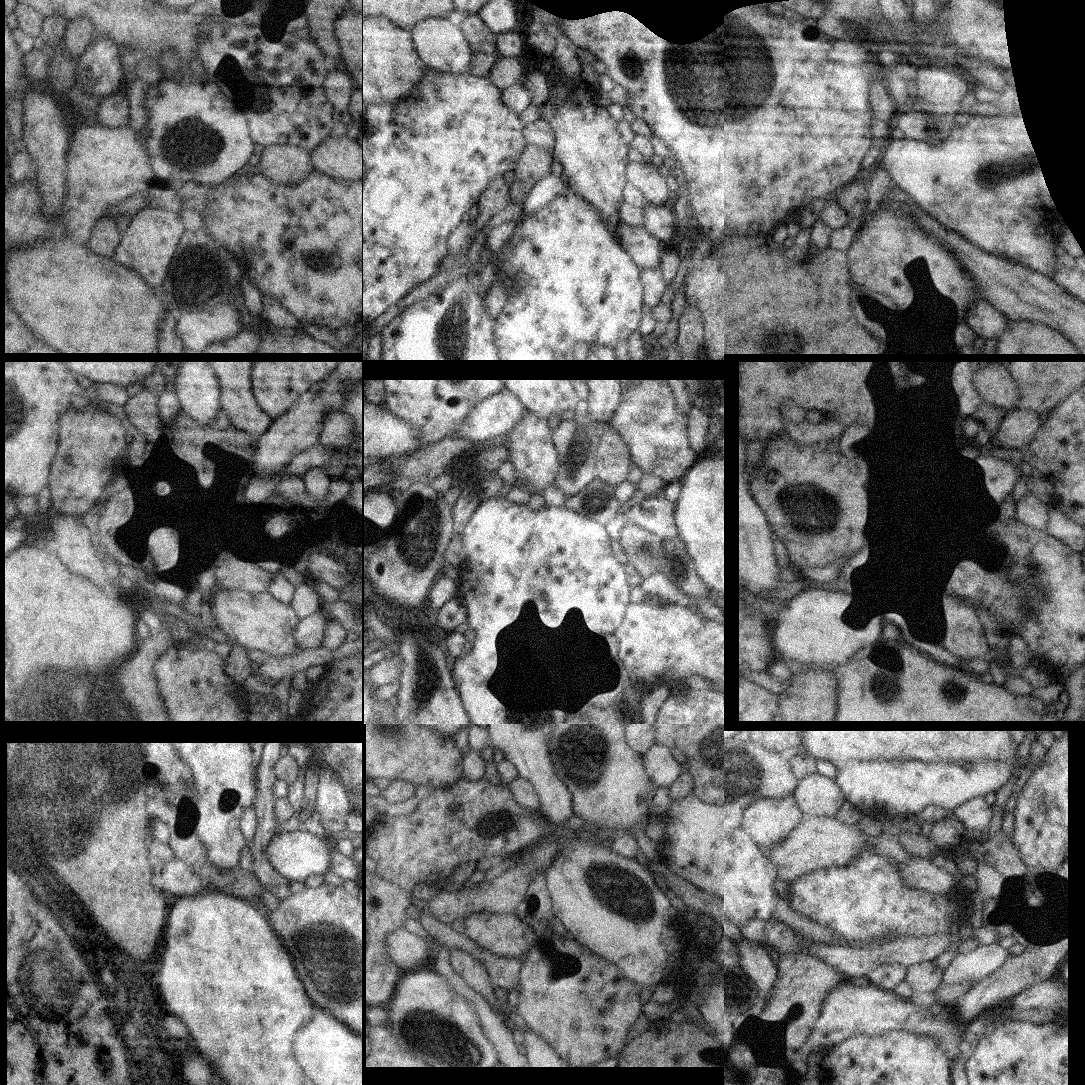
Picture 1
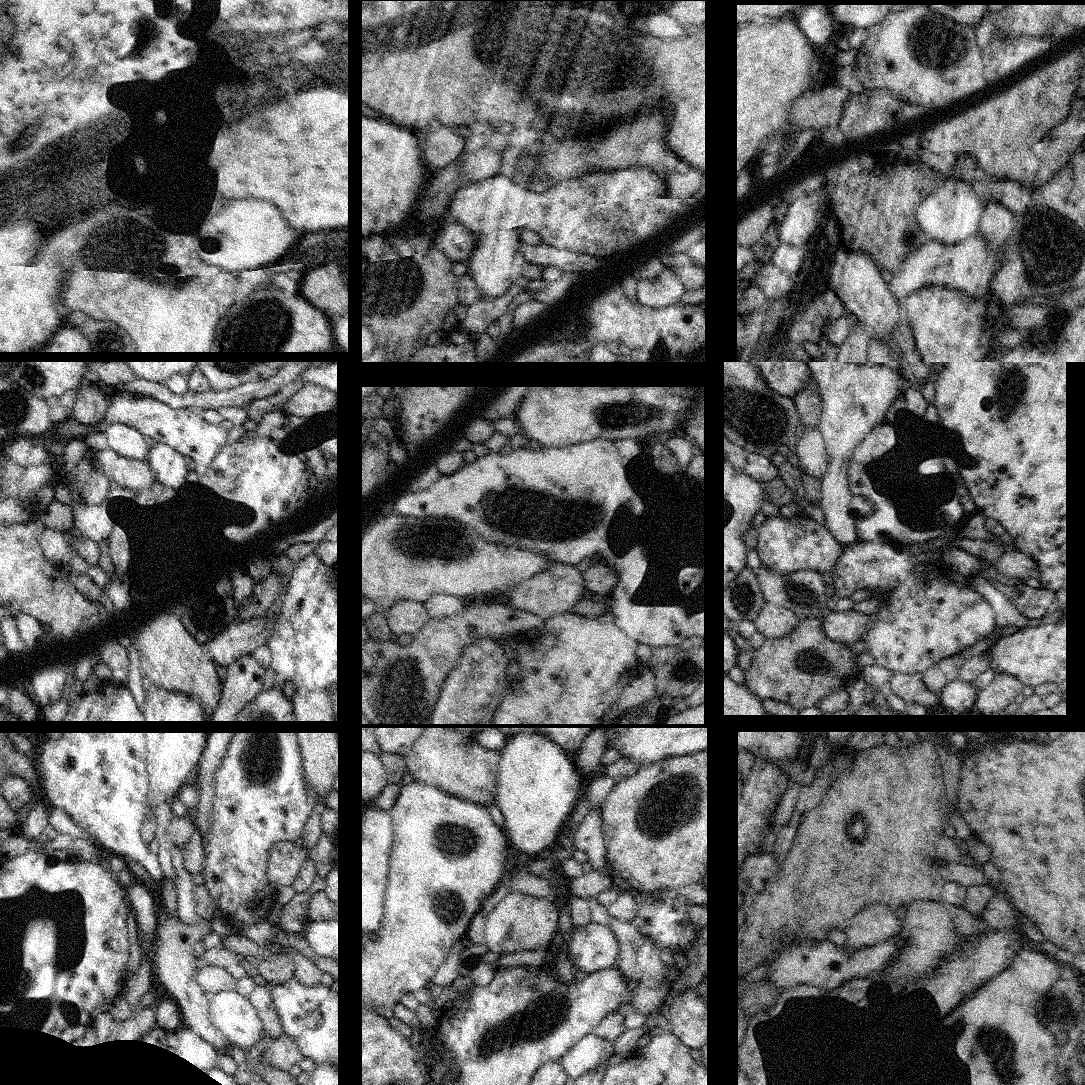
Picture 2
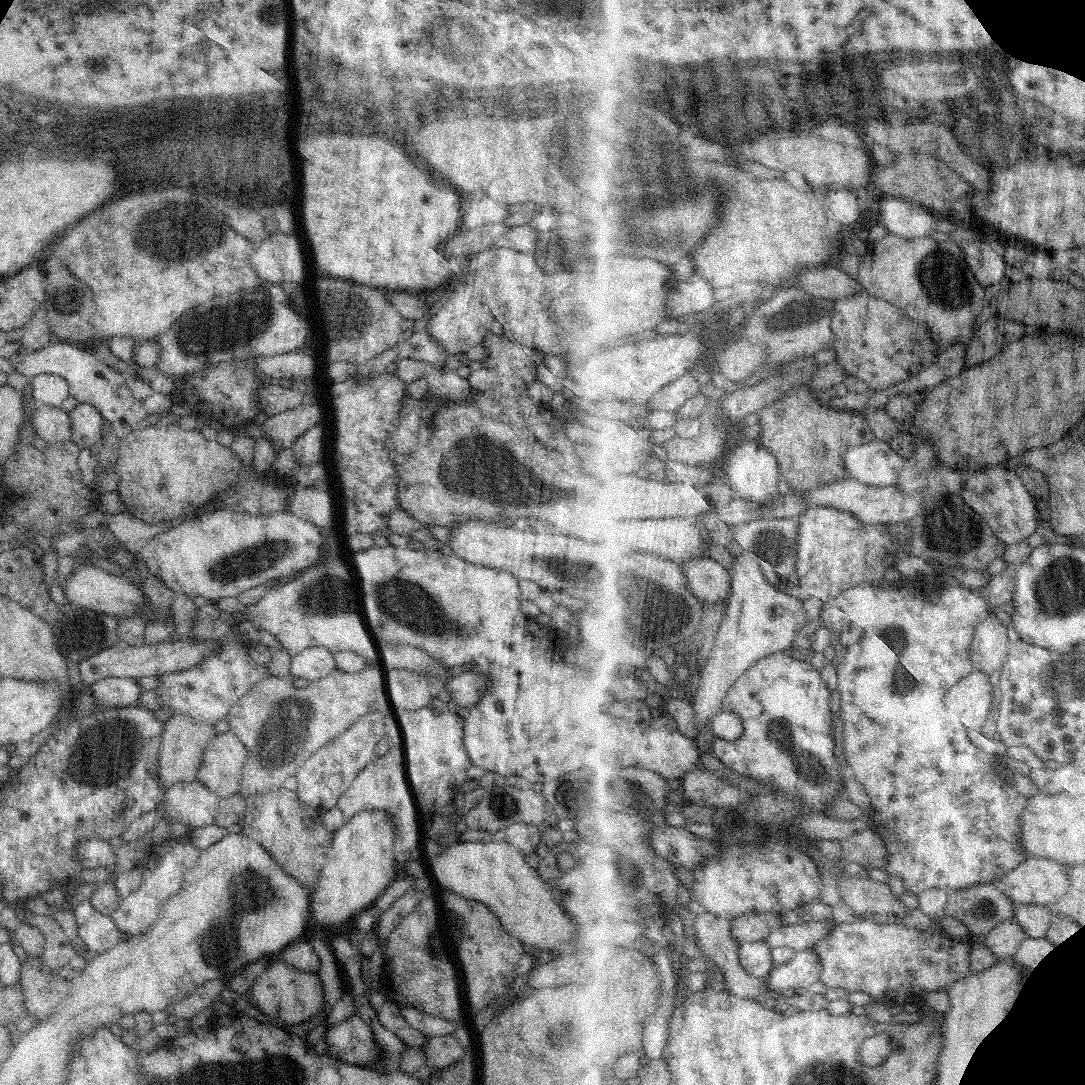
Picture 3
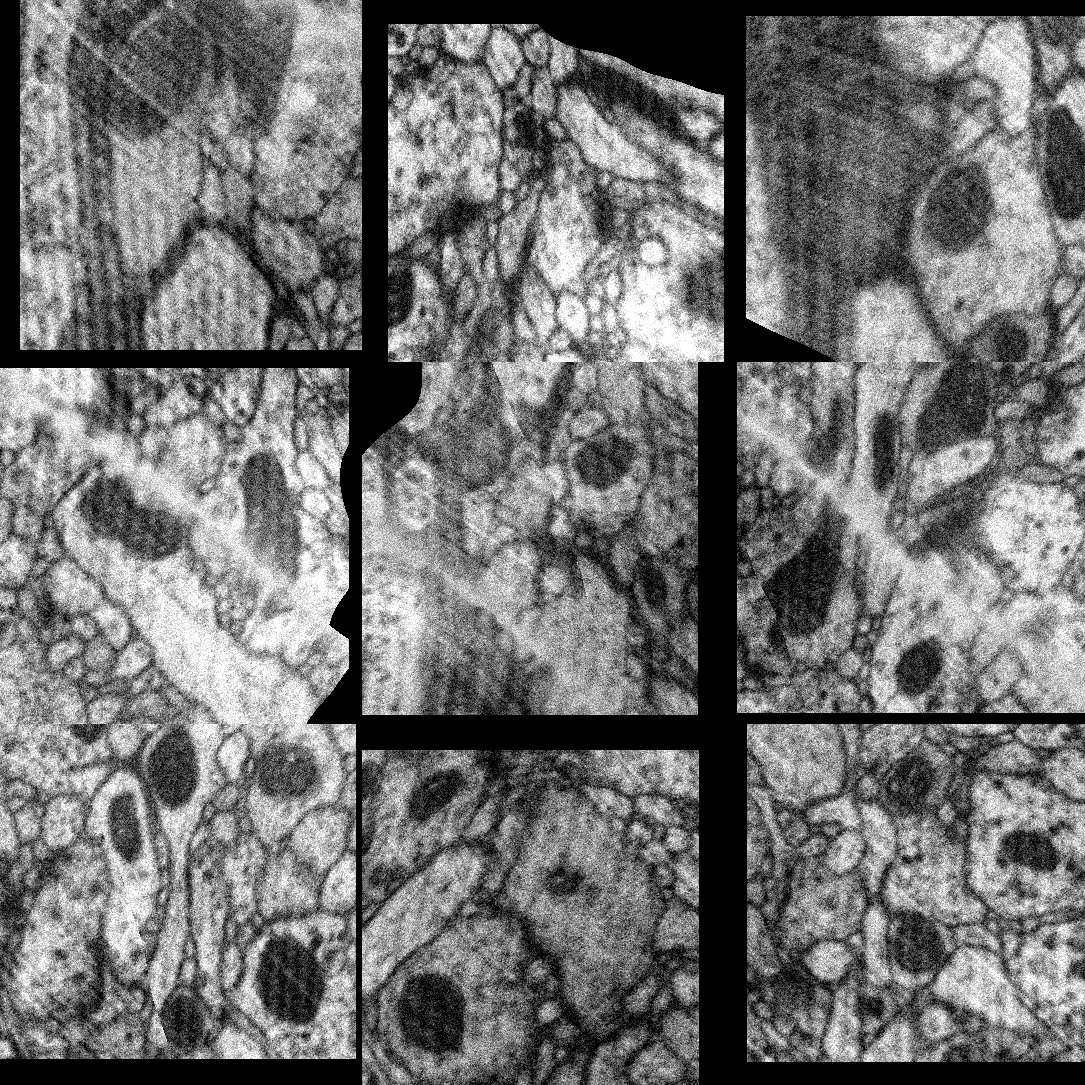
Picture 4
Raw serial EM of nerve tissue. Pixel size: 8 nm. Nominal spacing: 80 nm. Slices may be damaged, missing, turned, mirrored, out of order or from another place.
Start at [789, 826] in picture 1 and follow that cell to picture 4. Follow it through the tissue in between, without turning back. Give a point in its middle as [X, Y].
[323, 839]

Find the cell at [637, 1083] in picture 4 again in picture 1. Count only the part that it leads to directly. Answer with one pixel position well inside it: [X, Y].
[1018, 428]

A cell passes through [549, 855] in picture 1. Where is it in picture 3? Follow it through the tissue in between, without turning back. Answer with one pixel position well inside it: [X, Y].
[313, 445]

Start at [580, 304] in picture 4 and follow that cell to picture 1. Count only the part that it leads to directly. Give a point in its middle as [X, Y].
[643, 175]

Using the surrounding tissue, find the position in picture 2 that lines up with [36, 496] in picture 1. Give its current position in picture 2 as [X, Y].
[856, 75]

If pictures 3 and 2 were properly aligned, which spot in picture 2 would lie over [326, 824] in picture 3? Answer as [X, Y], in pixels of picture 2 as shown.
[486, 750]

